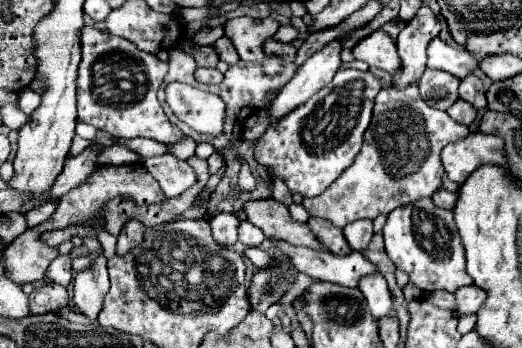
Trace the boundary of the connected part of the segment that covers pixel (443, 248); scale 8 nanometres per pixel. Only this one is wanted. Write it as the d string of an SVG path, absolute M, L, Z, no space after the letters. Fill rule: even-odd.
M430 198L406 204L404 208L396 208L388 214L382 234L388 258L400 270L408 272L410 282L420 290L432 292L442 288L456 292L460 286L472 284L472 278L464 266L464 248L452 218L452 210L436 208ZM418 224L424 224L424 228L418 228Z

